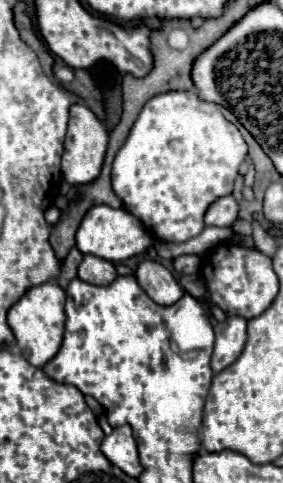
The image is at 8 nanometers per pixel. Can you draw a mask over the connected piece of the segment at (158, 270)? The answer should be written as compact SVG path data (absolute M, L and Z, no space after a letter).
M142 260L136 268L136 280L138 284L146 290L146 294L156 302L156 304L174 304L176 300L182 298L184 290L180 284L174 280L168 268L164 268L156 260Z

